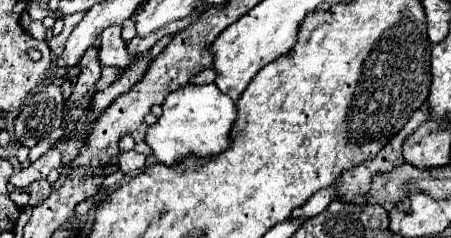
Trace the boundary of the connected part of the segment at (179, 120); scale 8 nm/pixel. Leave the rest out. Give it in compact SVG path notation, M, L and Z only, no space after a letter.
M190 82L164 98L162 116L148 126L144 140L150 146L152 154L158 158L158 162L172 166L192 152L198 156L212 156L226 150L230 144L228 132L232 130L234 120L236 120L234 100L222 94L218 86L214 86L214 82L202 86Z

